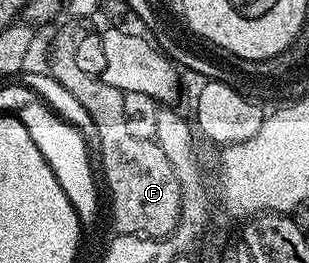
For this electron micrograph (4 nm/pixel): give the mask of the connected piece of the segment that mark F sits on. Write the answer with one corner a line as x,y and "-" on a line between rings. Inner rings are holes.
61,28
58,30
57,37
54,38
53,45
49,48
49,66
47,66
47,72
50,76
53,76
56,82
59,82
60,86
63,86
68,93
73,94
75,98
79,100
80,105
87,110
87,113
91,114
91,119
95,124
95,128
98,130
97,148
99,149
99,153
101,152
101,170
99,166
99,172
101,176
102,174
105,175
105,184
109,187
109,208
113,211
113,224
117,227
116,231
123,236
143,236
151,240
160,240
166,236
172,236
174,230
177,228
178,222
181,220
181,183
179,182
179,178
175,174
175,170
171,166
167,154
163,154
163,150
157,145
156,139
149,137
148,140
145,136
136,136
136,134
129,129
129,120
125,117
126,93
120,92
115,86
108,84
106,80
101,79
100,75
93,73
92,76
92,74
81,65
81,60
77,57
77,32
75,29

